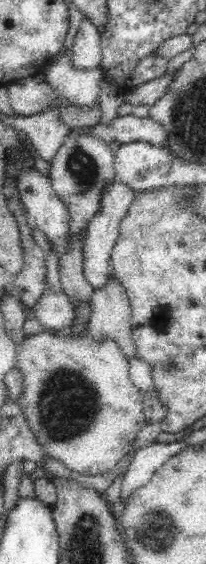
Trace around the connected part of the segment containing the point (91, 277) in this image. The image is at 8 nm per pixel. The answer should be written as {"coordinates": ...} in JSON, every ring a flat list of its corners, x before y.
{"coordinates":[[114,178,101,191,99,211,89,221,83,242,85,279,93,286,94,290,103,287,109,281,109,271,111,270,110,255,119,235,121,220,127,213,134,195,135,191,131,190,123,182,119,182,117,178]]}

